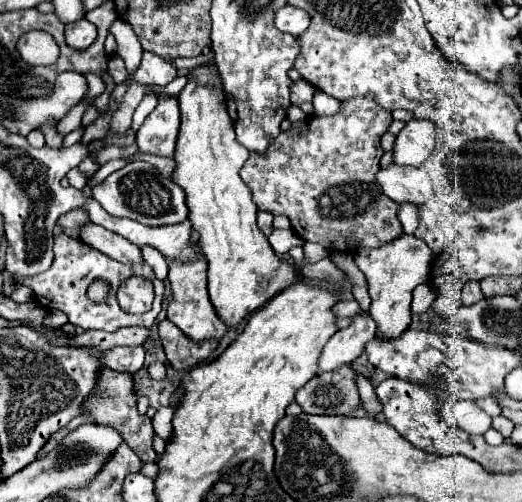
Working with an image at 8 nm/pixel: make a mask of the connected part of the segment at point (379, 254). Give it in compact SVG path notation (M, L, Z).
M401 234L391 242L373 248L373 250L359 250L355 254L355 264L365 274L369 284L371 308L369 314L377 322L377 336L397 338L411 322L411 298L415 286L429 282L431 264L433 264L433 250L413 234Z

